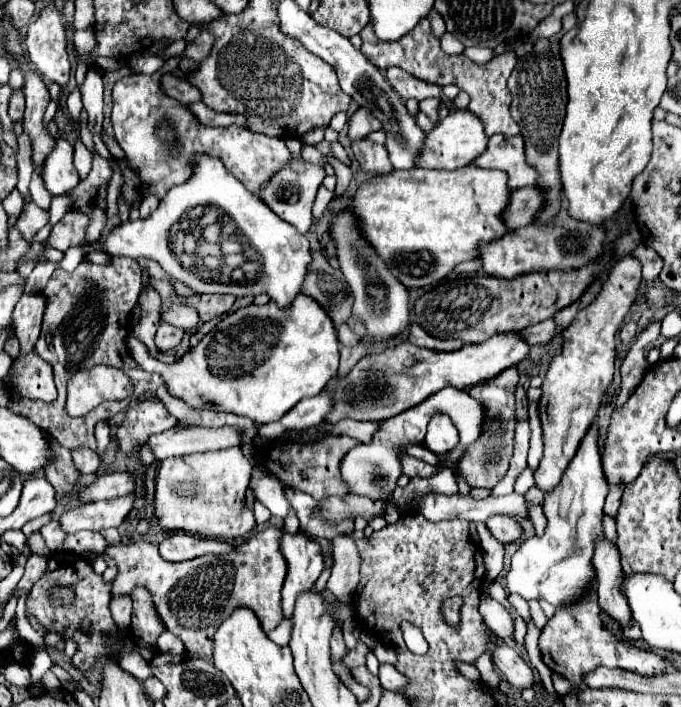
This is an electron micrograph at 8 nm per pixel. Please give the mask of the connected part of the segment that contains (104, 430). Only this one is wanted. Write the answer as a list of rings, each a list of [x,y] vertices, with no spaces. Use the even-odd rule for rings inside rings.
[[[100,421],[100,423],[96,425],[94,437],[96,437],[96,453],[102,455],[104,449],[106,449],[106,445],[108,445],[108,441],[110,441],[110,427],[108,427],[106,421]]]

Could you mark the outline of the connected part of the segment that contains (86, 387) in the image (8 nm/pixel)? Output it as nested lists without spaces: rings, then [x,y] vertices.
[[[97,365],[92,369],[79,369],[68,379],[68,399],[66,413],[72,417],[86,415],[102,401],[124,399],[132,391],[126,375],[118,369]]]

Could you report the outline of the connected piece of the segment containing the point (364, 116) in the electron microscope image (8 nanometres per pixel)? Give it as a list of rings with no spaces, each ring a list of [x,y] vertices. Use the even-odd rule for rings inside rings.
[[[360,107],[360,109],[352,115],[352,119],[348,121],[348,139],[350,139],[350,141],[362,139],[362,137],[366,137],[368,133],[378,131],[380,127],[382,127],[380,121],[374,119],[368,109]]]

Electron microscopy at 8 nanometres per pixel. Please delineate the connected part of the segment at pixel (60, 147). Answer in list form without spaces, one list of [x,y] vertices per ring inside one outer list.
[[[56,139],[56,147],[48,155],[48,159],[44,163],[44,171],[42,171],[44,187],[48,189],[50,195],[70,193],[80,183],[72,157],[74,157],[72,143],[68,143],[64,139]]]

